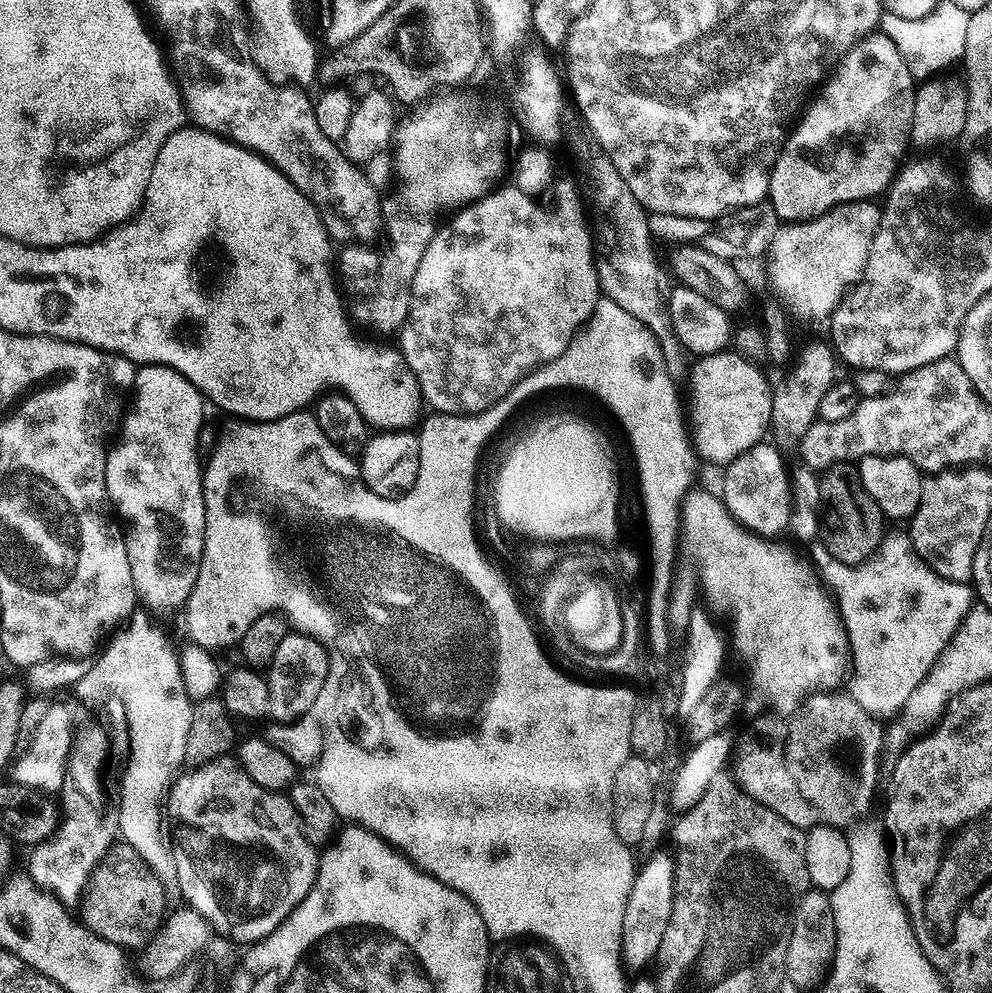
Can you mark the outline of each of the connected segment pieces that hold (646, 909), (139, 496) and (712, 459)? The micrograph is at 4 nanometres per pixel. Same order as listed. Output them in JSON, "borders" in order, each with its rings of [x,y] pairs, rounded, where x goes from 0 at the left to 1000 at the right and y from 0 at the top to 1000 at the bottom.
{"borders":[[[[661,858],[650,870],[644,871],[633,903],[630,906],[625,938],[624,962],[630,976],[649,975],[662,962],[668,938],[673,932],[677,915],[677,892],[681,886],[678,867],[667,858]]],[[[142,367],[138,370],[135,402],[119,435],[121,447],[114,446],[107,461],[107,493],[114,513],[121,509],[121,504],[113,503],[131,497],[131,518],[135,520],[135,524],[151,524],[153,528],[153,512],[165,510],[165,506],[206,504],[204,459],[202,463],[202,434],[206,431],[206,410],[206,400],[179,373],[166,367]]],[[[741,352],[721,354],[715,359],[705,360],[697,368],[692,390],[698,394],[698,412],[693,412],[692,419],[696,424],[696,446],[701,458],[718,467],[733,469],[737,463],[744,461],[756,449],[767,446],[775,434],[777,423],[777,401],[779,388],[766,376],[767,372],[748,361]]]]}

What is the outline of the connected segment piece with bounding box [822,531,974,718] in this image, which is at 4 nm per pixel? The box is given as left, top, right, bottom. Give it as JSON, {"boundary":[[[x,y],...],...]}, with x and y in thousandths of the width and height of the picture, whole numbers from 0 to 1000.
{"boundary":[[[896,535],[894,539],[888,543],[879,557],[867,568],[845,568],[838,569],[839,576],[831,576],[829,583],[837,593],[838,599],[843,605],[844,612],[847,613],[847,620],[851,623],[851,633],[855,636],[855,651],[857,654],[857,680],[853,685],[853,697],[861,703],[861,707],[865,707],[865,711],[869,711],[869,715],[876,717],[878,721],[884,723],[892,723],[897,717],[901,716],[910,710],[915,698],[923,692],[923,688],[929,684],[940,666],[948,660],[948,655],[955,646],[958,637],[963,633],[964,629],[968,627],[971,619],[976,616],[976,613],[981,611],[982,596],[976,588],[967,588],[961,584],[955,584],[947,580],[935,567],[926,560],[919,553],[919,543],[910,535],[899,536]]]}

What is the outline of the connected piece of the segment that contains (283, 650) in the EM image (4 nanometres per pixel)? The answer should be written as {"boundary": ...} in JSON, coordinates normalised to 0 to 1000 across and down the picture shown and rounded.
{"boundary":[[[291,638],[284,642],[280,659],[268,674],[268,684],[272,695],[270,716],[278,727],[293,727],[315,716],[327,684],[331,681],[331,656],[316,640]]]}

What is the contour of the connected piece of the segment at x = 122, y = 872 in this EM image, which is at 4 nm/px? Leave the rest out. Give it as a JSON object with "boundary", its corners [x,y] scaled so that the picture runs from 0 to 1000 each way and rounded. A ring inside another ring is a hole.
{"boundary":[[[117,848],[94,875],[88,894],[85,895],[83,927],[103,945],[132,957],[140,953],[141,947],[152,948],[154,941],[165,930],[165,898],[166,891],[157,883],[155,876],[143,868],[139,856],[130,850]]]}

